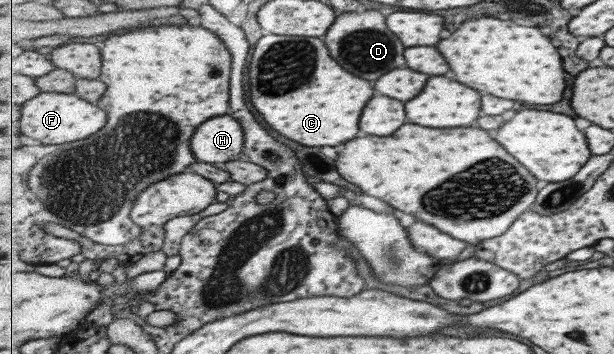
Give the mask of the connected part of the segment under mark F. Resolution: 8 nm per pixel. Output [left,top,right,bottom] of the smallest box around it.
[21,92,107,144]

